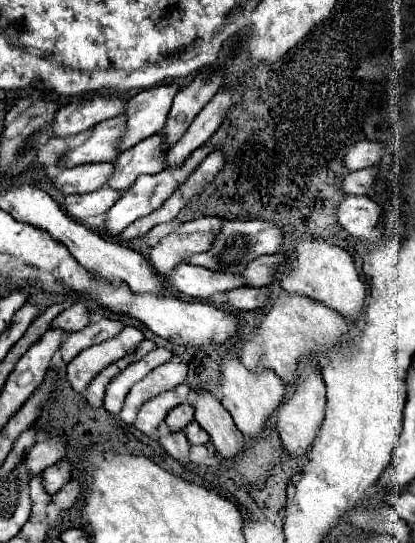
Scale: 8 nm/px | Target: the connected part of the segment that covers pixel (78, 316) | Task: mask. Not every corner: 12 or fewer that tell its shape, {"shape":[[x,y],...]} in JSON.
{"shape":[[85,303],[61,311],[51,329],[73,333],[89,323]]}

